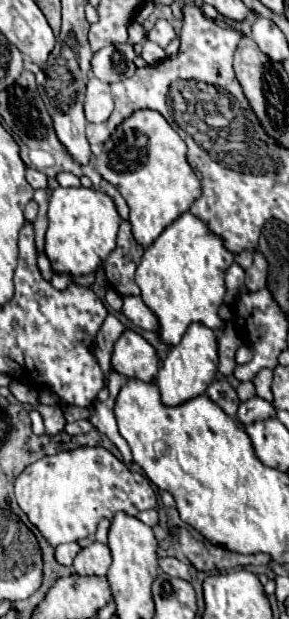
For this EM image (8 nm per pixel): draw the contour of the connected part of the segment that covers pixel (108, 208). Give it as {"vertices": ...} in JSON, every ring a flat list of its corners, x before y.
{"vertices":[[56,187,50,195,48,231,44,251,56,273,86,275,92,273,116,247,120,227,118,209,104,191,86,187]]}

